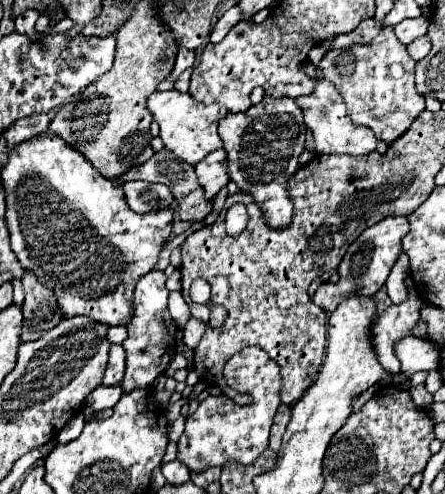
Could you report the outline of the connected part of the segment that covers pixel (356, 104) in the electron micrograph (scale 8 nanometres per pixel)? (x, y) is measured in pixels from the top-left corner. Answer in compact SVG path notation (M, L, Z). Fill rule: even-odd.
M393 29L381 31L367 45L331 49L319 61L323 79L329 79L343 95L351 121L373 129L375 137L385 143L393 143L405 133L413 119L423 111L423 97L413 87L413 67L415 61L407 55L405 45L397 41Z

